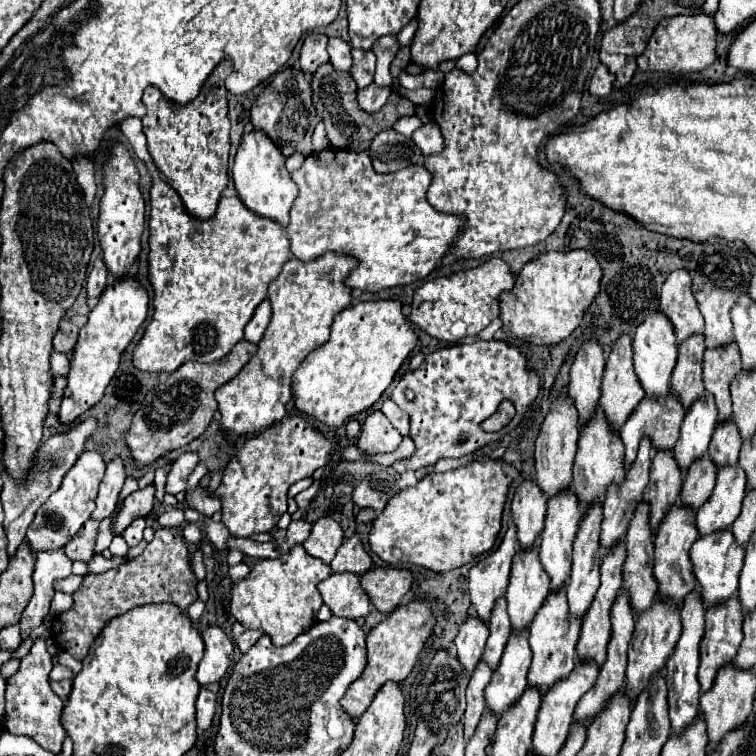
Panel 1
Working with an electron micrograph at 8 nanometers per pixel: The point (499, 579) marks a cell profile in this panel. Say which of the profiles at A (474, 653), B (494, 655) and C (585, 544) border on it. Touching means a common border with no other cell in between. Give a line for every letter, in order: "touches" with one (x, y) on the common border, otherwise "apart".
A: touches (479, 618)
B: touches (493, 607)
C: apart

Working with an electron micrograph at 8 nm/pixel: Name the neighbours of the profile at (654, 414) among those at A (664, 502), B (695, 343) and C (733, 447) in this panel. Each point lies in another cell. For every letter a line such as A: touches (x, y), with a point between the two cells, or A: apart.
A: touches (662, 450)
B: touches (678, 401)
C: apart

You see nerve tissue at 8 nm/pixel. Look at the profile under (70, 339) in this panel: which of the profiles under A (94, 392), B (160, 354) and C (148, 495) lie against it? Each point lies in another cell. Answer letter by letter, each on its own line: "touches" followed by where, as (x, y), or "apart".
A: touches (76, 340)
B: apart
C: apart

